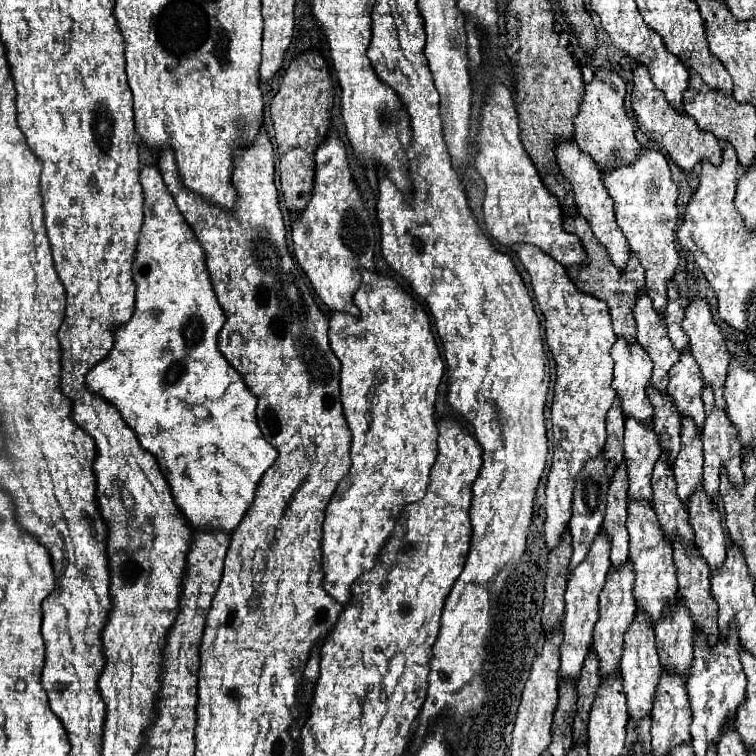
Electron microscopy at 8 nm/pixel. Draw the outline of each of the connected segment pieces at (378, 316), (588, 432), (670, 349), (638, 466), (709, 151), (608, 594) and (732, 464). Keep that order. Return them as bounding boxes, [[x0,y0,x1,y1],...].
[[323,268,445,604],[515,244,617,548],[633,292,679,392],[625,418,661,500],[631,64,721,172],[593,560,635,676],[703,384,743,502]]

